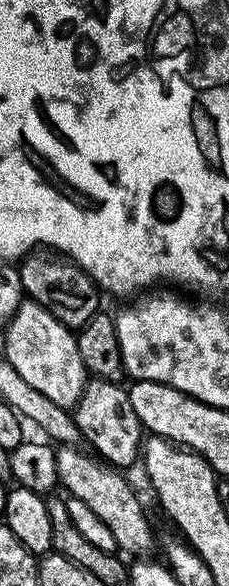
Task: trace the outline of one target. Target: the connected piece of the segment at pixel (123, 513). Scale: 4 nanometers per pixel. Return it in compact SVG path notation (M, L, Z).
M62 447L57 450L58 480L61 488L66 488L65 492L69 496L81 499L99 519L104 519L108 531L112 531L112 536L115 537L118 548L123 554L149 554L146 552L153 545L155 548L156 537L154 541L153 535L150 534L150 525L142 514L141 499L134 494L133 487L122 478L125 476L115 466L89 452L81 453L80 450L78 447Z

